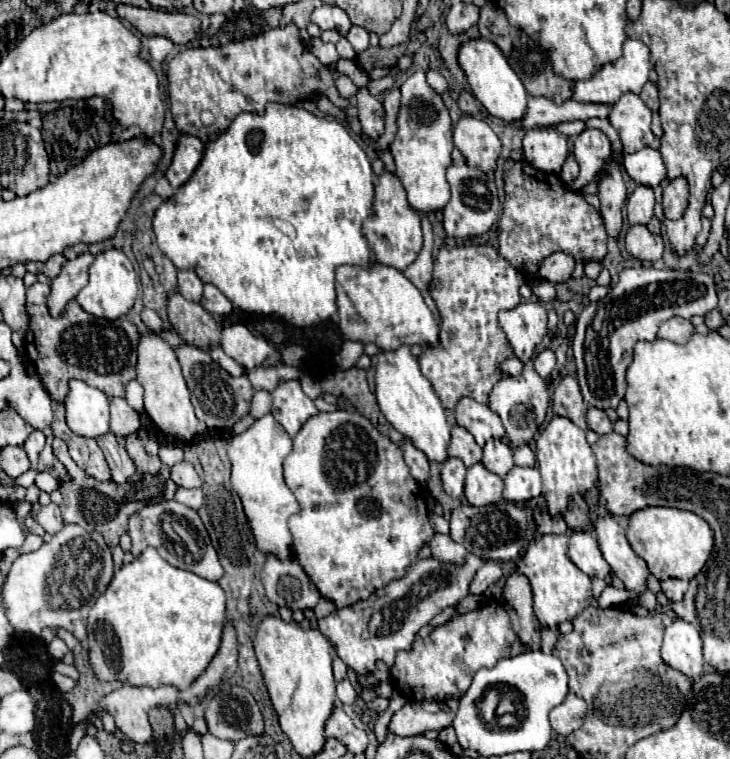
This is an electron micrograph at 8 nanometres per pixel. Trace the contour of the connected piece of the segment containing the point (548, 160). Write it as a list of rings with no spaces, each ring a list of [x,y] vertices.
[[[532,128],[522,138],[524,160],[542,172],[560,172],[568,156],[568,140],[554,128]]]

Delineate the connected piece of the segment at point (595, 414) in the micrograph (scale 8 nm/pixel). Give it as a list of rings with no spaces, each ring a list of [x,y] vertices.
[[[588,408],[586,422],[588,422],[588,428],[592,428],[598,436],[612,432],[612,422],[610,422],[610,418],[606,416],[606,412],[604,412],[604,410],[598,410],[598,408]]]

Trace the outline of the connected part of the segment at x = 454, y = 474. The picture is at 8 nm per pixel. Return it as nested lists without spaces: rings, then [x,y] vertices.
[[[450,458],[442,466],[442,484],[446,494],[454,498],[464,498],[464,480],[466,480],[466,466],[458,458]]]

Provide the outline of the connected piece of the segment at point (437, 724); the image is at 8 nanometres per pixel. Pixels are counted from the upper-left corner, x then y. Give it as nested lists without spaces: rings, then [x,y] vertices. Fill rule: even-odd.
[[[458,700],[448,702],[406,702],[406,706],[392,714],[388,732],[396,736],[418,736],[428,730],[442,730],[452,724]]]

